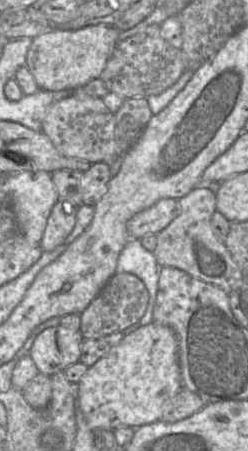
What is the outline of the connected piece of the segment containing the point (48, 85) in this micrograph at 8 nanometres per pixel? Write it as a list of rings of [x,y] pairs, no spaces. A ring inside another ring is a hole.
[[[91,25],[77,30],[54,29],[33,38],[25,67],[38,87],[46,91],[75,90],[100,77],[119,42],[120,31],[112,25]]]

